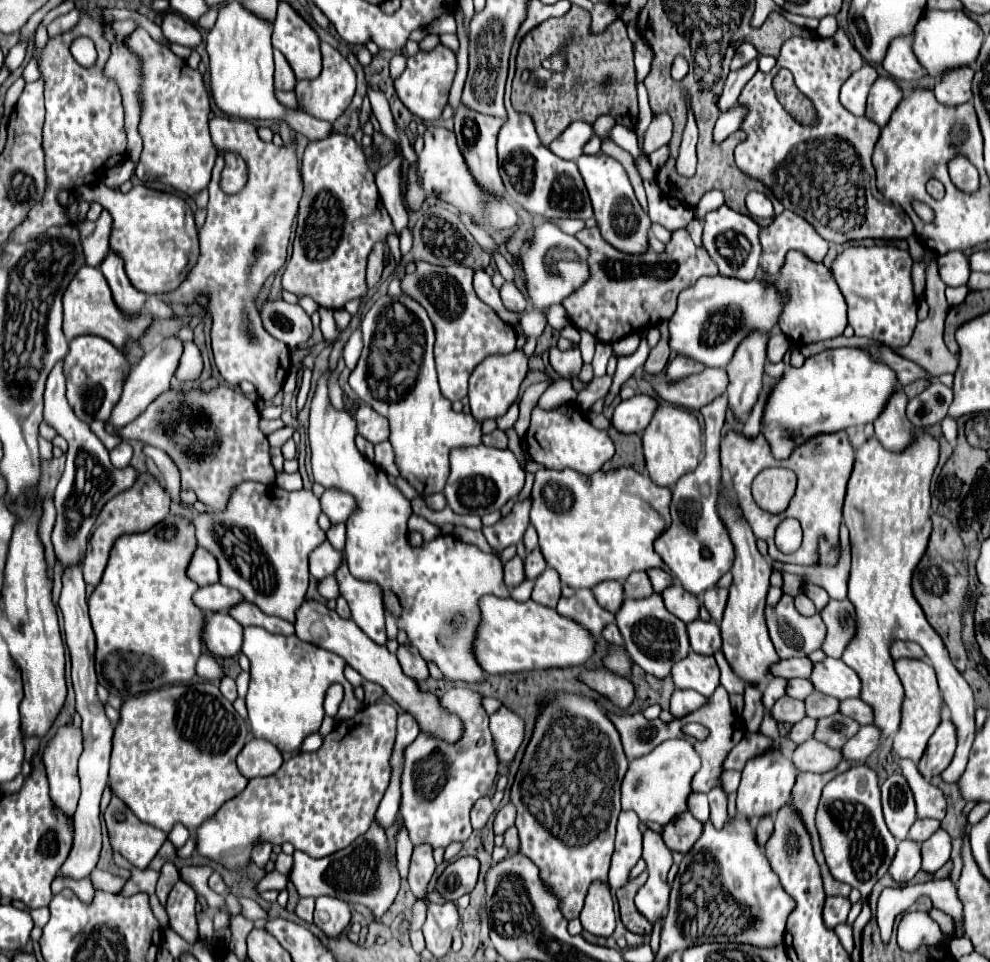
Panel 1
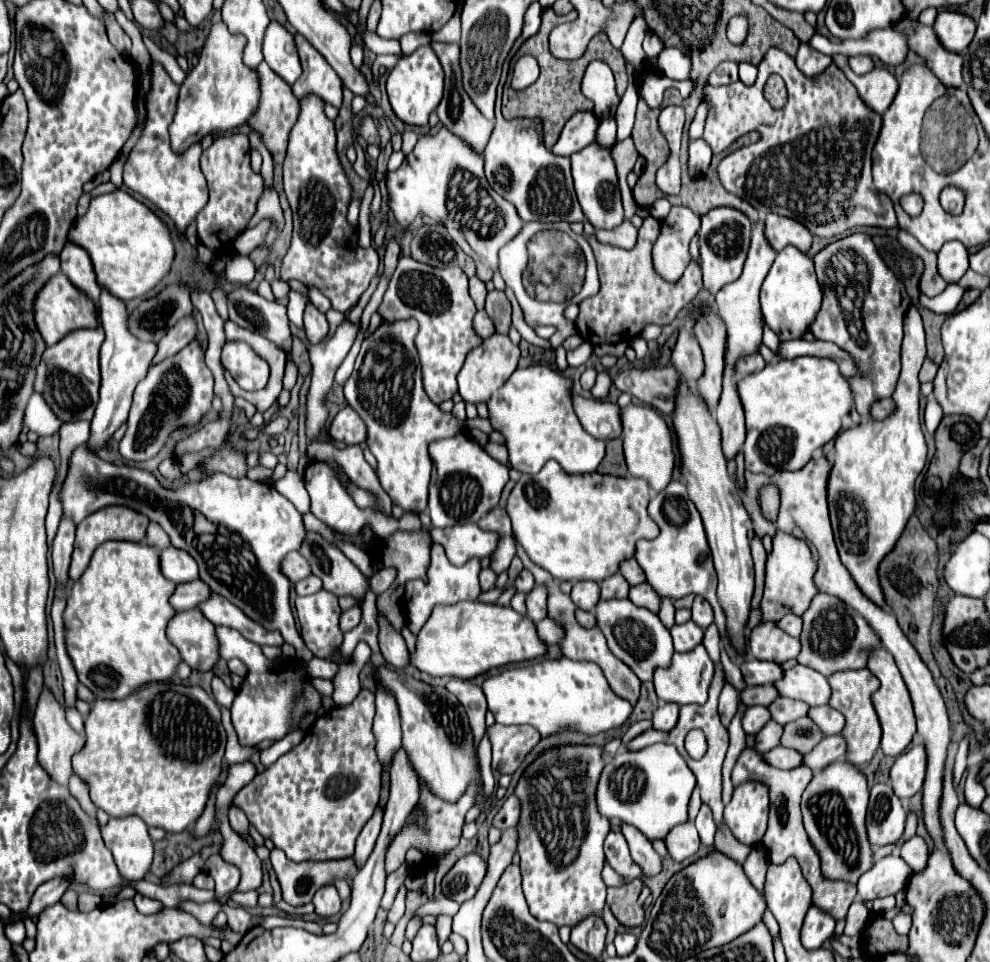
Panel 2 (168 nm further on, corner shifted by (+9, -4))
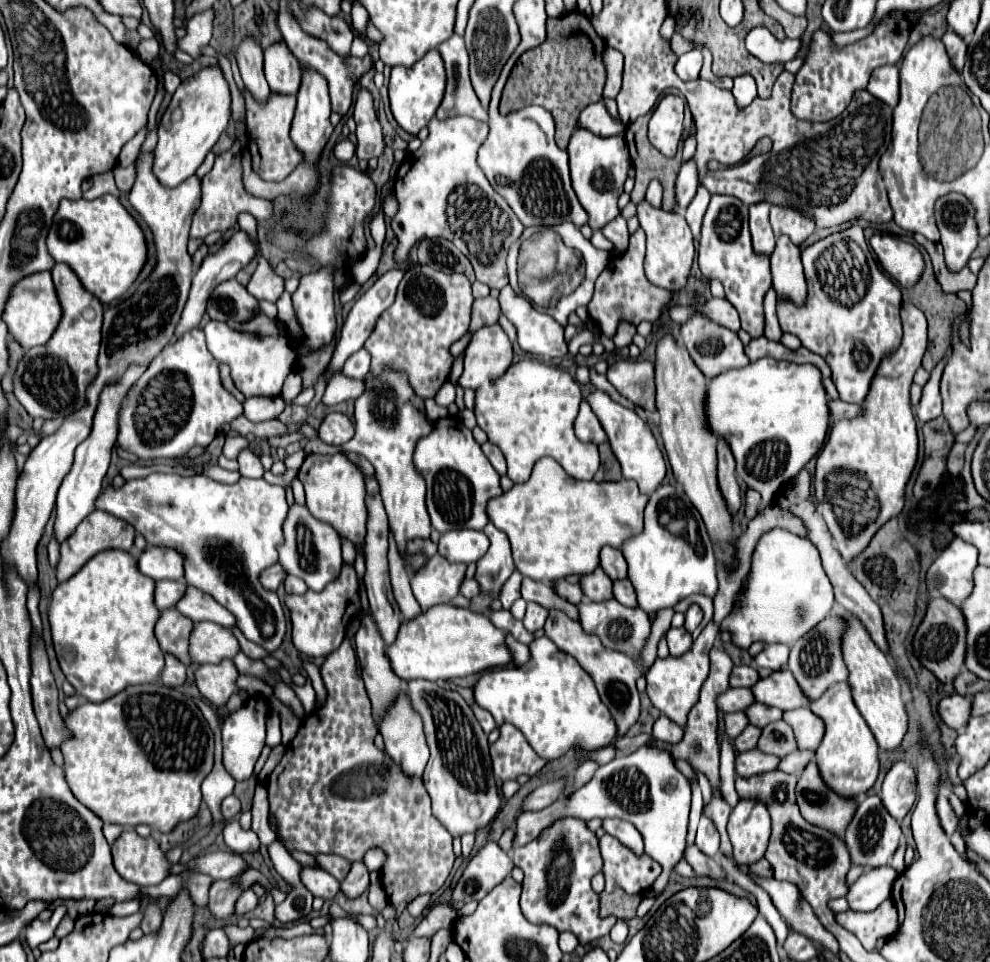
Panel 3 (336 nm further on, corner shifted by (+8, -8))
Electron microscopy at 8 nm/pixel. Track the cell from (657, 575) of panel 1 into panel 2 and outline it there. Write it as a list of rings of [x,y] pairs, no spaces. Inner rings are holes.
[[[626,559],[624,563],[620,563],[620,573],[624,575],[624,579],[630,583],[630,585],[638,585],[638,583],[644,583],[644,571],[640,569],[640,565],[636,563],[636,559]]]

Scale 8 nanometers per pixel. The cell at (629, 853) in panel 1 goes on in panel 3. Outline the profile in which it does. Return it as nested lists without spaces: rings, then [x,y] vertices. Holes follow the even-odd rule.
[[[603,835],[599,839],[601,855],[605,861],[603,873],[607,879],[605,891],[611,893],[617,887],[625,893],[645,893],[653,881],[661,875],[661,865],[657,865],[647,855],[637,857],[633,851],[629,851],[621,841],[617,841],[611,835]]]

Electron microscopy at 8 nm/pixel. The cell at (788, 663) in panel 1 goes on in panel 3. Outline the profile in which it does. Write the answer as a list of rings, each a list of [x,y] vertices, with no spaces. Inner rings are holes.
[[[733,667],[731,671],[731,687],[753,687],[759,681],[759,673],[753,667]]]

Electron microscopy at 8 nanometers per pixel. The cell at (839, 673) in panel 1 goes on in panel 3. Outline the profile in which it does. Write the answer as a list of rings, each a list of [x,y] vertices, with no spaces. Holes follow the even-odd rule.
[[[791,671],[773,673],[767,679],[757,681],[757,685],[753,685],[751,689],[757,701],[771,707],[779,707],[783,711],[811,705],[809,697],[803,693]]]

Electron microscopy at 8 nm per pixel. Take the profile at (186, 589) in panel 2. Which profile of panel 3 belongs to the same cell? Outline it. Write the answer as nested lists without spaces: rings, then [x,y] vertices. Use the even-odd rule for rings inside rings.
[[[157,581],[155,603],[157,603],[157,607],[161,611],[163,609],[171,609],[185,595],[185,591],[187,591],[187,583],[185,581]]]

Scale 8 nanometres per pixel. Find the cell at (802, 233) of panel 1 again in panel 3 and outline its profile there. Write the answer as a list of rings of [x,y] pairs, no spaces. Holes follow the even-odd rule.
[[[771,207],[771,227],[777,237],[787,235],[795,245],[805,243],[805,239],[815,229],[813,221],[809,221],[803,215],[797,215],[795,211],[789,211],[785,207]]]

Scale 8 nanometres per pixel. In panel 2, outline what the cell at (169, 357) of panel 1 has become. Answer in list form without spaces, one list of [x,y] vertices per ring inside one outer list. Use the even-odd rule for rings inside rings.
[[[186,315],[180,323],[176,323],[176,327],[172,327],[158,341],[158,353],[152,363],[158,363],[158,361],[166,359],[168,355],[174,355],[184,345],[188,345],[192,341],[192,337],[196,337],[196,319],[194,319],[194,315]]]

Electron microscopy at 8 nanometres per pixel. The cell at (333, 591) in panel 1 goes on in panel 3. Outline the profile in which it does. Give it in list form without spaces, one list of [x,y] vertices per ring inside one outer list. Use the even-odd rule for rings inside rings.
[[[287,577],[283,585],[285,585],[285,591],[287,591],[287,593],[297,593],[297,595],[303,595],[303,593],[309,589],[307,583],[301,581],[299,577]]]

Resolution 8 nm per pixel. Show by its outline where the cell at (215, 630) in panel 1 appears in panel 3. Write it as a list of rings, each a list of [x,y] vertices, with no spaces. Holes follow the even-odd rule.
[[[177,609],[161,611],[161,617],[155,625],[155,637],[161,649],[173,657],[177,657],[185,667],[193,665],[189,655],[189,635],[193,629],[193,621],[181,615]]]

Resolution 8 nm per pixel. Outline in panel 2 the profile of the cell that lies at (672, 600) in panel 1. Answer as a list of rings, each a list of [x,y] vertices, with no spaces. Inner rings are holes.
[[[640,583],[640,585],[634,585],[630,587],[628,591],[628,599],[638,605],[638,607],[646,607],[654,613],[658,613],[660,609],[660,597],[654,593],[654,589],[648,585],[648,583]]]

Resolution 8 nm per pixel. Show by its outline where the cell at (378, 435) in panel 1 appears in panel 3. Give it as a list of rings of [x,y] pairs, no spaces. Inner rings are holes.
[[[329,413],[319,427],[319,439],[337,447],[351,441],[353,435],[355,435],[355,425],[345,413]]]

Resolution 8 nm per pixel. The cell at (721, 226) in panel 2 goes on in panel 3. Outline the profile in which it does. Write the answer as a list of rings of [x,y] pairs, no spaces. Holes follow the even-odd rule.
[[[729,195],[711,197],[711,203],[701,227],[697,259],[699,259],[701,273],[709,281],[719,279],[723,283],[729,303],[733,303],[733,307],[739,311],[741,329],[745,329],[753,339],[761,337],[765,329],[763,299],[771,287],[769,257],[753,255],[751,235],[749,235],[749,225],[747,225],[747,207],[739,199],[733,199]]]

